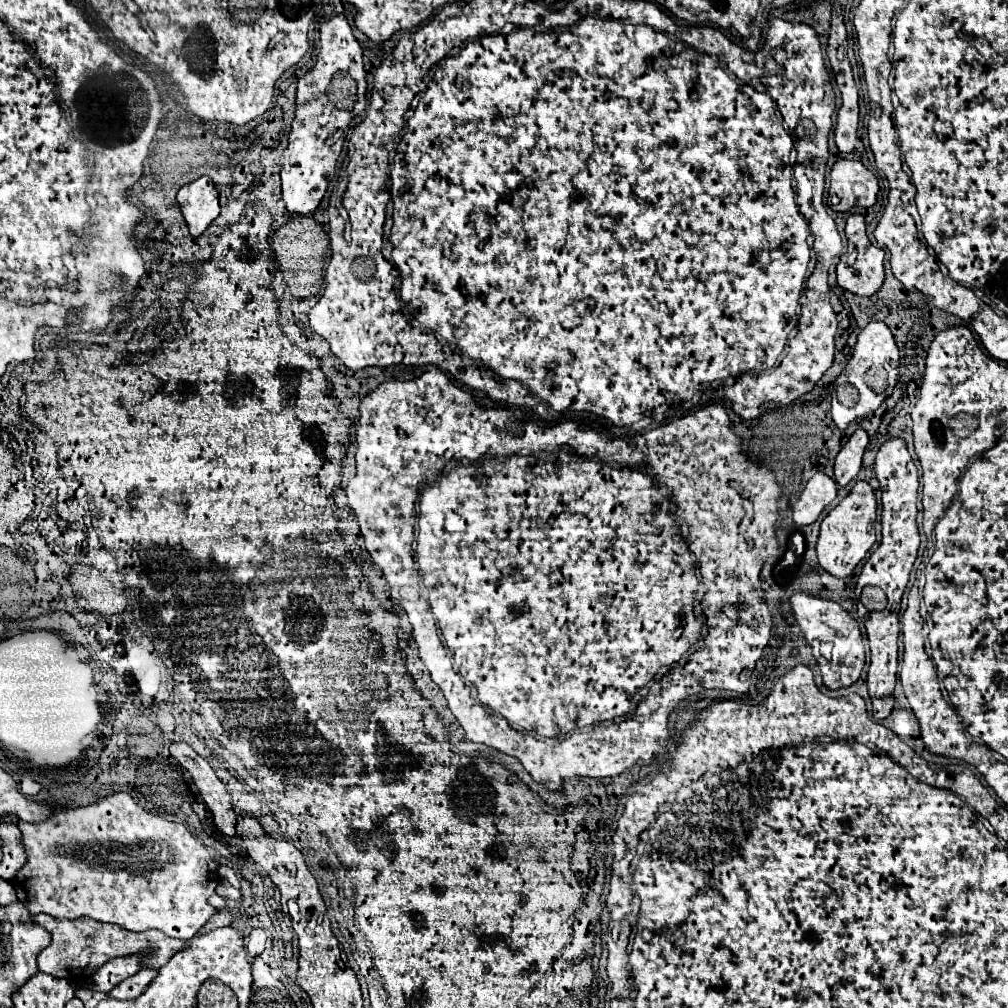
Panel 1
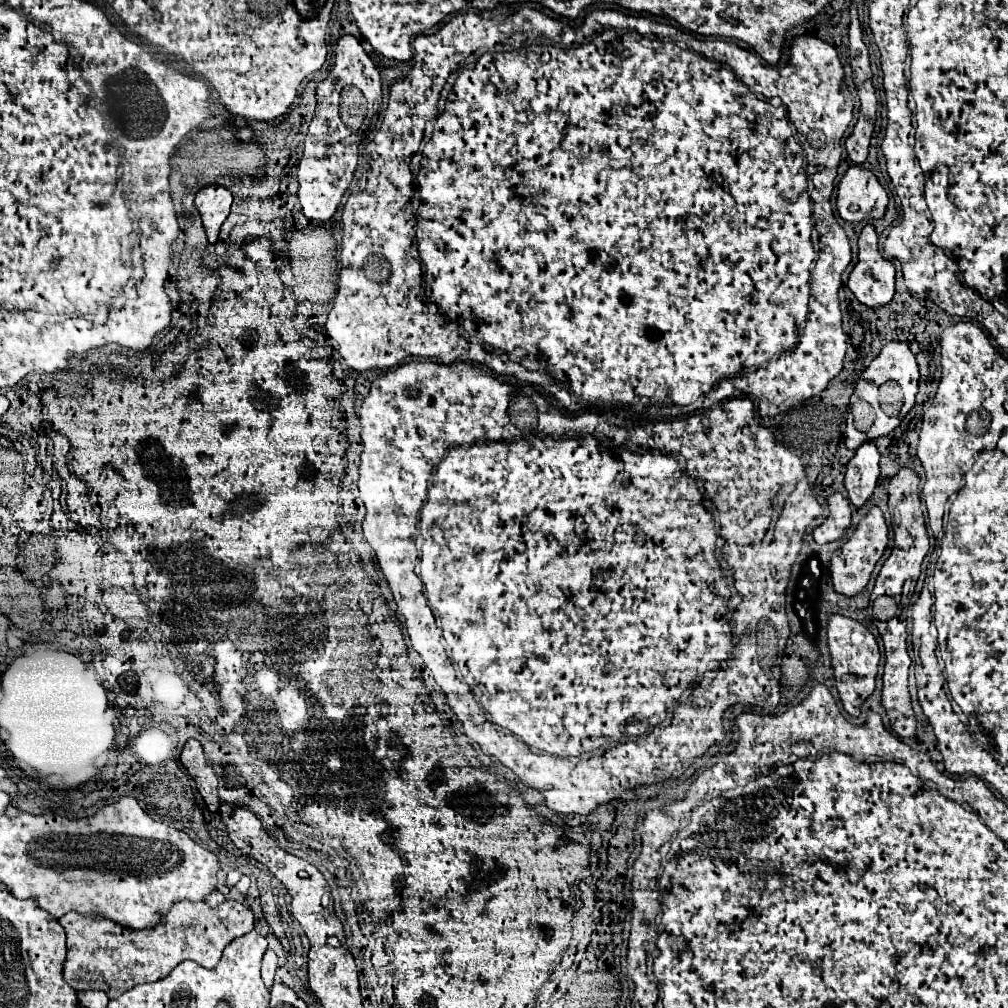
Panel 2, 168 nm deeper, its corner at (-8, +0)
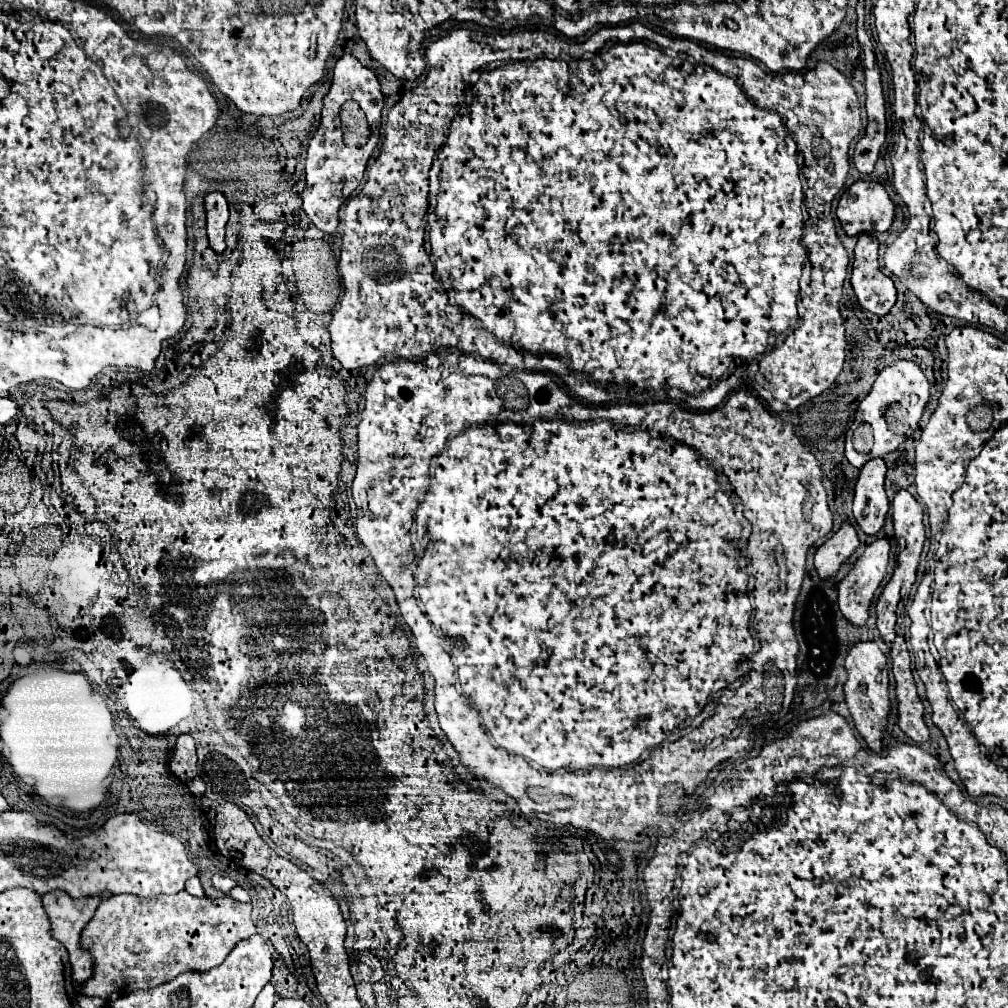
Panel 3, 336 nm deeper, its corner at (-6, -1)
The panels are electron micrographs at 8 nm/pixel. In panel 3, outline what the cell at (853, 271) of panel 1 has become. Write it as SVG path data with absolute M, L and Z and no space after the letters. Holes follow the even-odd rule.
M859 234L859 242L855 246L851 284L859 298L859 304L865 310L877 316L885 316L897 300L897 290L893 286L893 280L879 270L877 248L879 242L875 236Z

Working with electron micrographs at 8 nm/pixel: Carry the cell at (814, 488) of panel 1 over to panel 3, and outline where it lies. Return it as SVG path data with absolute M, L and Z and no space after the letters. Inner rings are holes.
M843 524L839 532L835 532L821 548L815 552L815 568L821 580L831 580L837 570L849 560L849 556L857 550L859 538L851 524Z

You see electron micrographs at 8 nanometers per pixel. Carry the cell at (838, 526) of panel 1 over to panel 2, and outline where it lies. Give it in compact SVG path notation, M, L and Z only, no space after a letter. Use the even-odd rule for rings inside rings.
M869 505L867 513L859 519L853 535L849 539L845 539L845 545L839 551L835 551L831 557L831 579L833 579L835 591L839 591L847 597L861 593L861 589L867 585L867 581L871 577L875 563L883 555L887 541L889 541L887 539L887 523L885 523L883 511L877 505Z

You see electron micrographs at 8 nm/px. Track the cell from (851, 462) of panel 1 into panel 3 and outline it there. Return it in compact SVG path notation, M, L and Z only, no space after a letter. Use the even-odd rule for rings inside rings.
M871 458L863 466L855 486L853 514L859 528L869 536L877 536L881 532L889 512L889 498L883 488L885 472L885 462L881 458Z

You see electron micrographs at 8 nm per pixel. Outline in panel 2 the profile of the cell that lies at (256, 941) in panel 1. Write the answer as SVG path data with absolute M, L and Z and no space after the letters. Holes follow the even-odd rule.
M267 949L261 961L261 975L267 987L273 985L273 977L275 977L275 969L277 969L277 955L273 949Z

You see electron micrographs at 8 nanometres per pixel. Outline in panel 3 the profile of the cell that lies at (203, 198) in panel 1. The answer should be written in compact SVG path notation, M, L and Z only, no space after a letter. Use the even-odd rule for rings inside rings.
M213 192L205 198L205 212L207 212L207 234L211 248L221 254L225 250L225 224L229 218L227 200L223 194Z

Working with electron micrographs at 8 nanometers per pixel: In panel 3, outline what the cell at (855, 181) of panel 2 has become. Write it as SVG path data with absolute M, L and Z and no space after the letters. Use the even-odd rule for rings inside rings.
M855 182L839 200L839 222L847 236L887 232L895 218L895 204L877 182Z

